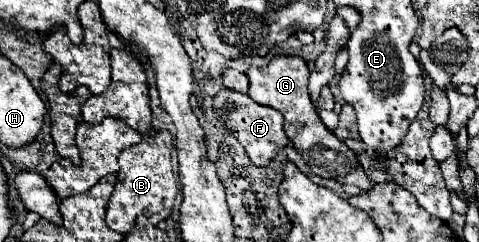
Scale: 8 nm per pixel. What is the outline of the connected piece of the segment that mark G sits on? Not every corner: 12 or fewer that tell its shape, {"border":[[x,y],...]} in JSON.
{"border":[[300,56],[248,72],[248,96],[284,116],[310,170],[340,184],[374,184],[356,154],[320,124]]}

